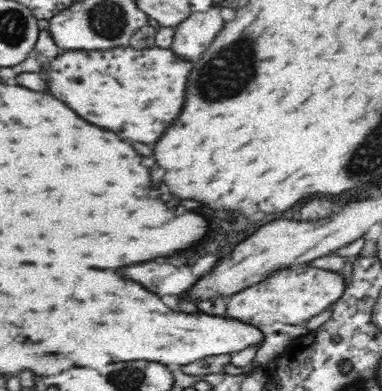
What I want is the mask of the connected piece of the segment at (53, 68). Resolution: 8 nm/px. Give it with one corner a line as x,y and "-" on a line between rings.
132,46
107,49
105,51
62,52
49,59
42,74
51,85
51,93
61,97
77,115
93,121
95,125
105,125
121,137
135,143
157,143
165,131
177,121
185,107
187,97
187,73
191,73
193,62
178,56
171,48
135,49

